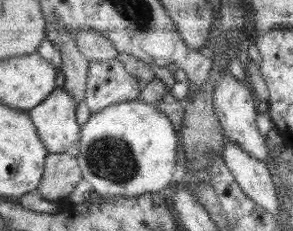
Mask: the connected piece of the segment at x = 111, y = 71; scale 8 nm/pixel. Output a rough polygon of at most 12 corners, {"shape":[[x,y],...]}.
{"shape":[[118,59],[90,62],[92,113],[138,100],[143,84]]}

